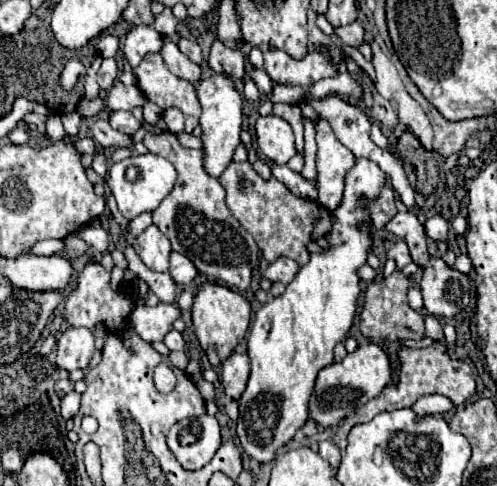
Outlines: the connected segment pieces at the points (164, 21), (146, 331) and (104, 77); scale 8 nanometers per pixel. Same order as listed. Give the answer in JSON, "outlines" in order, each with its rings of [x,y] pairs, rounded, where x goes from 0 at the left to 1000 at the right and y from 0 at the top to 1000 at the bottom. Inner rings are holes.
{"outlines":[[[[326,23],[310,43],[310,60],[326,76],[350,76],[354,60],[358,60],[358,39],[346,31],[346,23]]],[[[282,623],[266,644],[266,669],[290,702],[330,702],[330,693],[350,677],[350,660],[362,656],[366,644],[350,623],[318,623],[314,632],[298,632]]],[[[209,121],[201,142],[197,142],[197,154],[193,154],[193,167],[201,175],[201,183],[221,183],[229,163],[237,158],[237,142],[233,142],[233,126],[229,121]]]]}

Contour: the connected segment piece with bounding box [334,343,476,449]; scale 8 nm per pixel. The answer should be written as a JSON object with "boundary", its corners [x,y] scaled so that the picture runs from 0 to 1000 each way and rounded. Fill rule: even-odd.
{"boundary":[[[873,706],[869,714],[857,714],[857,718],[825,718],[825,714],[813,714],[809,726],[805,726],[805,743],[809,743],[809,755],[805,755],[805,784],[797,792],[785,792],[769,805],[769,813],[761,813],[757,821],[748,821],[740,833],[724,837],[712,854],[696,858],[676,895],[672,895],[672,912],[684,920],[684,924],[696,924],[696,903],[700,903],[700,891],[712,874],[724,874],[724,870],[740,870],[748,858],[757,858],[761,850],[773,850],[773,846],[793,846],[793,842],[813,842],[813,837],[829,837],[833,825],[849,813],[865,813],[865,809],[881,809],[881,813],[893,813],[901,817],[913,837],[926,837],[934,833],[950,813],[954,813],[954,800],[958,800],[958,788],[954,788],[954,767],[950,759],[922,743],[922,739],[909,739],[901,735],[897,718],[885,710],[885,706]]]}

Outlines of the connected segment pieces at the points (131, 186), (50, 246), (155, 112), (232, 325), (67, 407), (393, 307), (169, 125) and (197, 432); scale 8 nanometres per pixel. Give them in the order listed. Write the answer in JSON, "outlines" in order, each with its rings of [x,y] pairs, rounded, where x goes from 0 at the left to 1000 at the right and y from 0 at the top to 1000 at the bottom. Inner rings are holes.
{"outlines":[[[[306,315],[266,319],[266,323],[258,323],[258,327],[241,331],[241,335],[225,335],[221,340],[213,377],[217,377],[217,385],[225,389],[225,397],[229,397],[233,414],[237,414],[241,438],[254,451],[270,451],[282,438],[294,438],[294,434],[306,438],[322,422],[322,414],[346,393],[346,385],[354,377],[354,348],[346,344],[342,331],[334,331],[322,319],[306,319]],[[262,344],[274,348],[274,364],[270,368],[258,368],[258,348]]],[[[89,492],[89,496],[76,496],[72,504],[64,504],[64,512],[60,512],[64,525],[85,525],[85,529],[127,527],[127,516],[129,496],[121,496],[121,492]]],[[[294,208],[294,216],[290,216],[290,249],[302,253],[302,257],[314,257],[322,249],[322,237],[326,237],[326,224],[314,212]]],[[[414,582],[390,611],[386,669],[427,755],[443,755],[467,730],[467,722],[491,698],[499,665],[503,665],[503,623],[483,603],[471,603],[451,586]]],[[[141,805],[125,817],[125,858],[145,862],[161,842],[161,813],[153,805]]],[[[793,558],[777,574],[757,574],[753,582],[740,586],[736,607],[732,607],[732,632],[724,644],[724,681],[736,698],[744,702],[813,702],[813,698],[833,698],[845,702],[853,698],[853,652],[833,640],[821,619],[817,603],[829,591],[829,578],[809,566],[809,558]]],[[[334,224],[330,228],[330,237],[326,237],[326,245],[330,245],[330,253],[334,253],[334,265],[342,270],[342,274],[354,274],[354,278],[362,278],[366,270],[370,270],[370,237],[358,228],[358,224]]],[[[414,850],[382,858],[346,874],[334,907],[370,965],[406,965],[443,920],[443,874]]]]}

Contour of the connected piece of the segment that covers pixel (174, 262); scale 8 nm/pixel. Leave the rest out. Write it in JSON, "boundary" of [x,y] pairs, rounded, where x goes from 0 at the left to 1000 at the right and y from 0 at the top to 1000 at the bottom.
{"boundary":[[[346,516],[346,525],[342,525],[342,566],[350,570],[350,578],[358,586],[378,586],[398,566],[398,553],[386,545],[386,537],[378,529]]]}

